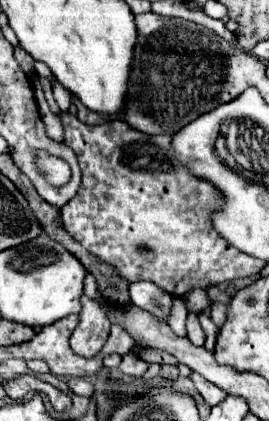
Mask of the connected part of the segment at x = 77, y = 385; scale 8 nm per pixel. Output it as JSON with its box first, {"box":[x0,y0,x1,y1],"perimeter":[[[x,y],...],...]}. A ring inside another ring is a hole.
{"box":[68,378,94,398],"perimeter":[[[72,378],[72,380],[68,382],[68,386],[70,386],[70,390],[72,390],[74,394],[78,394],[78,396],[90,398],[90,396],[94,394],[94,384],[88,382],[88,380],[84,380],[84,378]]]}

